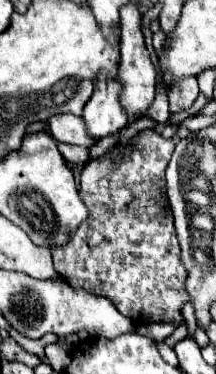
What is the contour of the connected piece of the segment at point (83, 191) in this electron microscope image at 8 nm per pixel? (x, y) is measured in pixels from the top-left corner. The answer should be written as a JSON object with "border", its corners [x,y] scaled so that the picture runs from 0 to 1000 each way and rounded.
{"border":[[[662,348],[606,401],[579,401],[579,428],[523,449],[505,412],[412,428],[375,460],[366,529],[394,540],[412,578],[329,626],[319,652],[245,658],[245,711],[329,765],[384,770],[421,786],[505,797],[606,856],[671,861],[810,861],[838,866],[838,818],[875,802],[856,781],[856,711],[838,706],[838,663],[801,610],[764,513],[764,449],[792,428],[810,385],[745,369],[718,348]]]}

